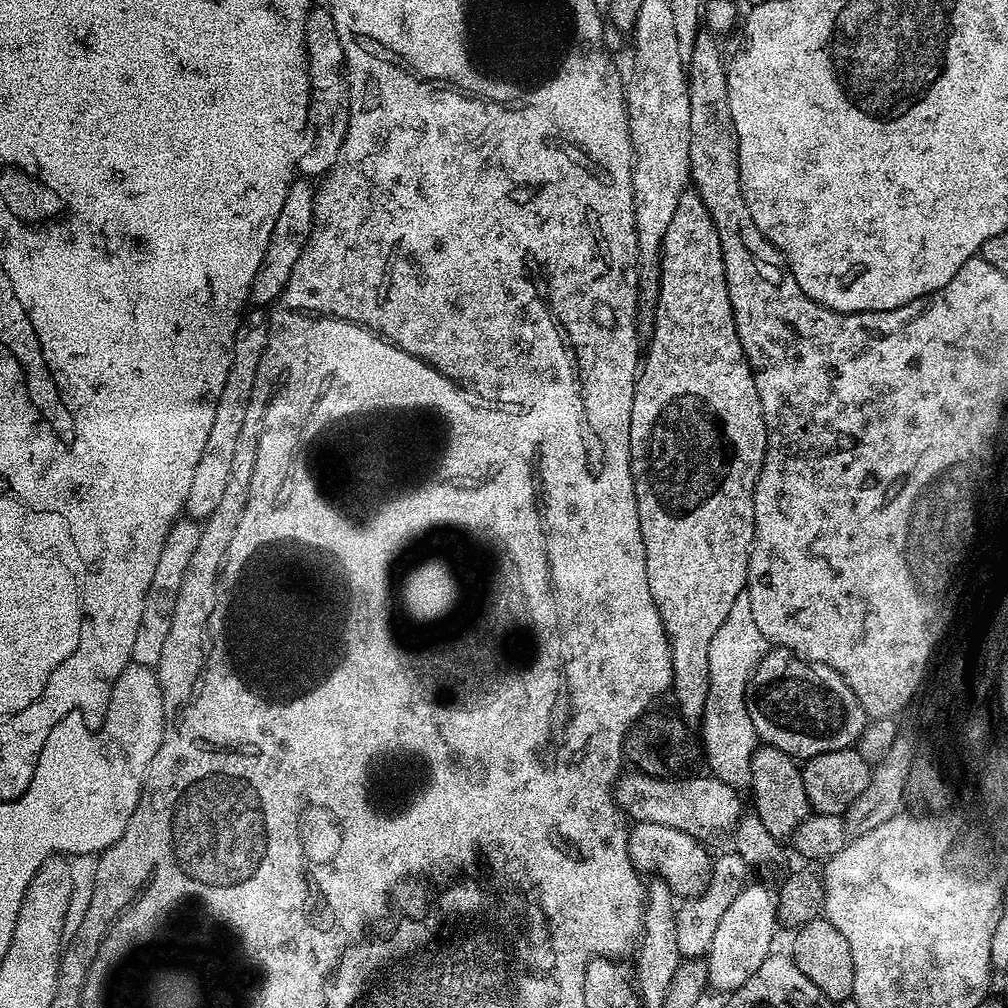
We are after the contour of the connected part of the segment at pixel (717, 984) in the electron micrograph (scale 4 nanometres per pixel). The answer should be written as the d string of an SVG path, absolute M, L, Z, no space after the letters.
M754 882L741 890L724 916L716 925L711 946L706 953L707 985L721 994L731 994L762 966L773 951L774 930L778 928L775 895L764 886Z

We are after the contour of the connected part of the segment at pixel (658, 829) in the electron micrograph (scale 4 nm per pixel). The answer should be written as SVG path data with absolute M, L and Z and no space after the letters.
M635 821L628 831L628 853L633 856L633 864L642 872L654 869L661 879L671 886L680 898L693 898L704 893L710 876L712 858L708 856L701 841L685 831L657 823Z

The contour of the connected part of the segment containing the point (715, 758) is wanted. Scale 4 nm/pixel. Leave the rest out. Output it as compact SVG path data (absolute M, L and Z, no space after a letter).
M741 594L734 598L730 614L718 626L714 638L710 638L710 678L704 707L704 756L708 759L707 771L737 790L749 787L751 760L758 747L754 722L750 722L744 691L748 679L758 661L770 651L770 641L758 630L754 622L754 610L750 610L750 598Z

